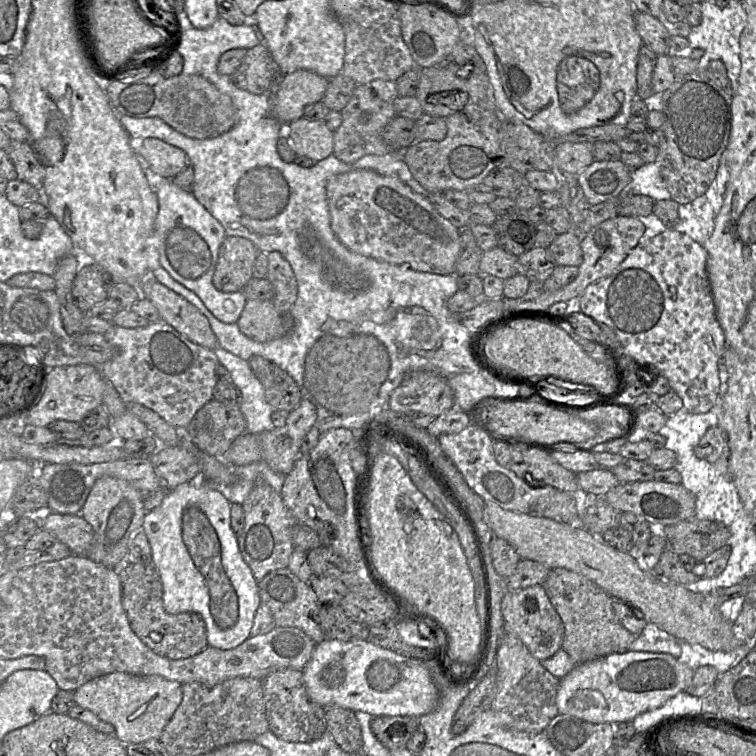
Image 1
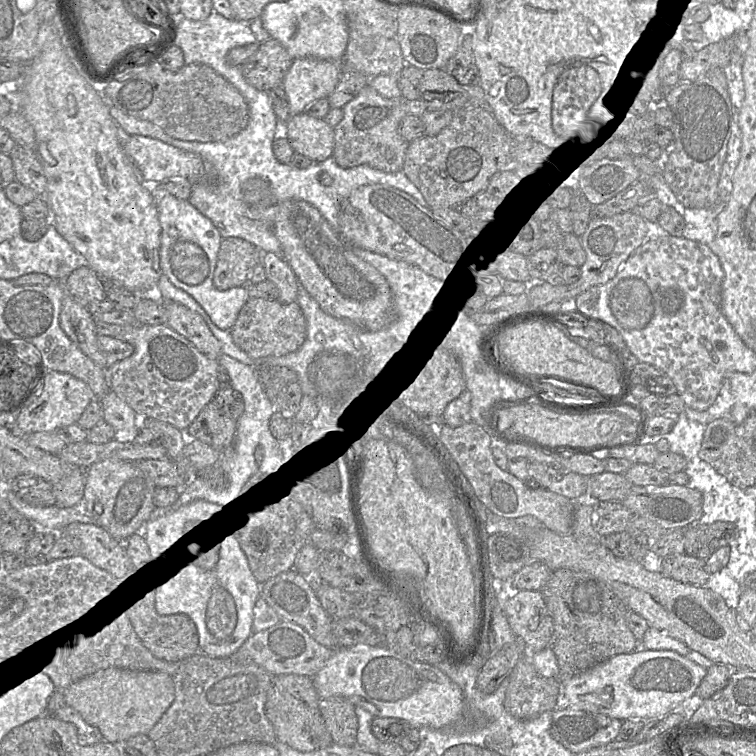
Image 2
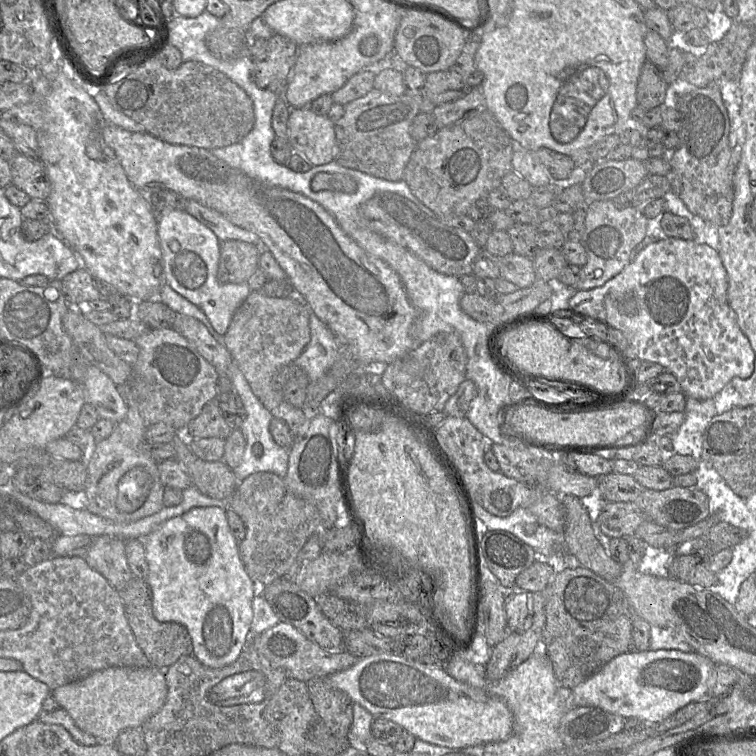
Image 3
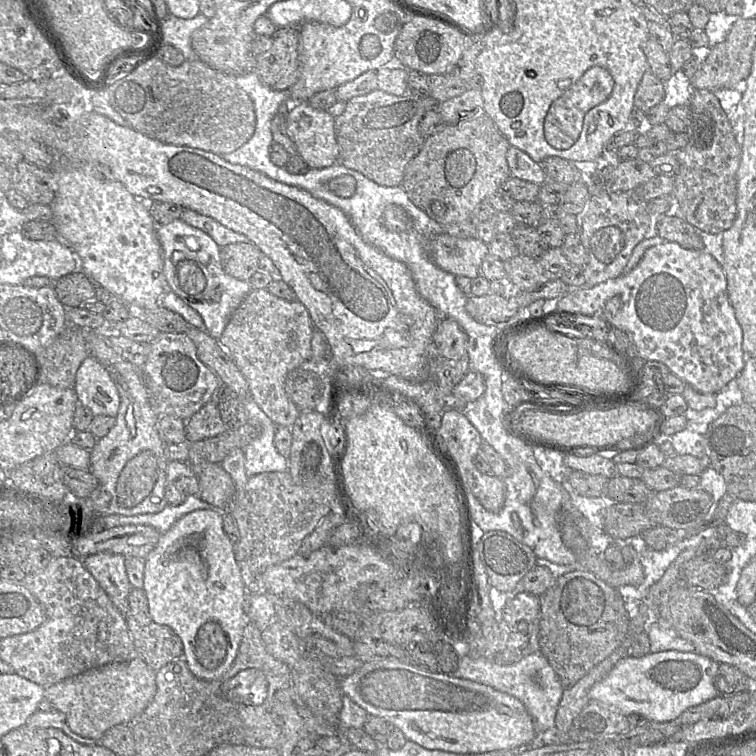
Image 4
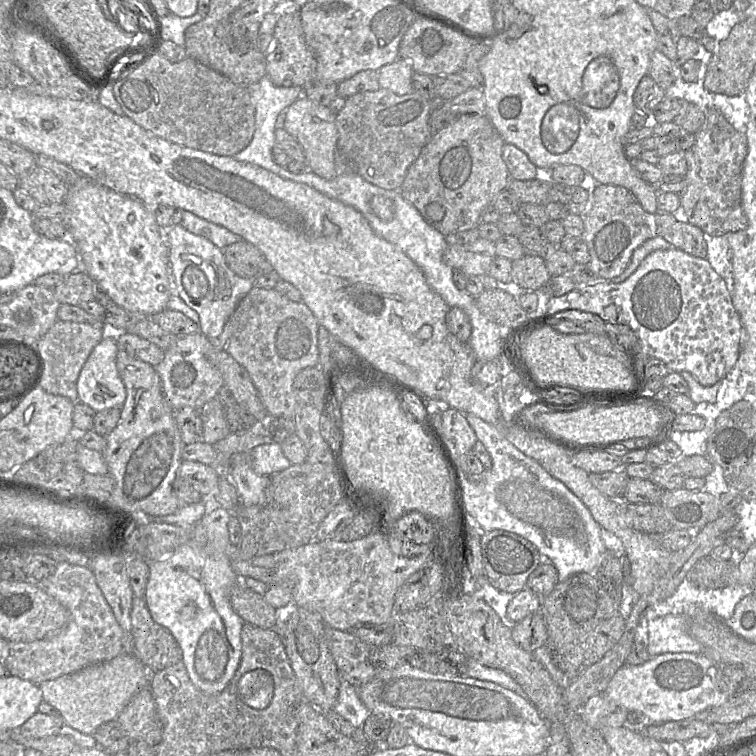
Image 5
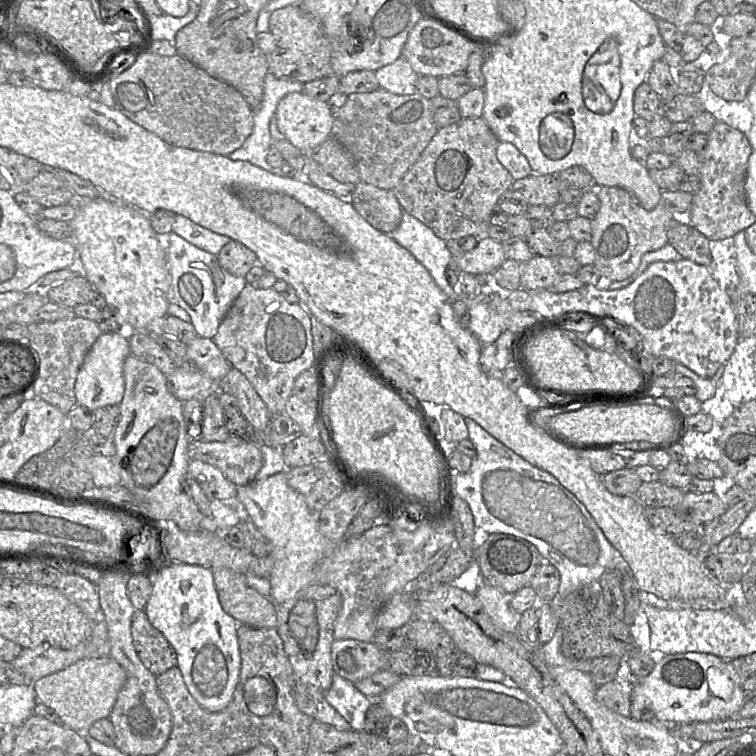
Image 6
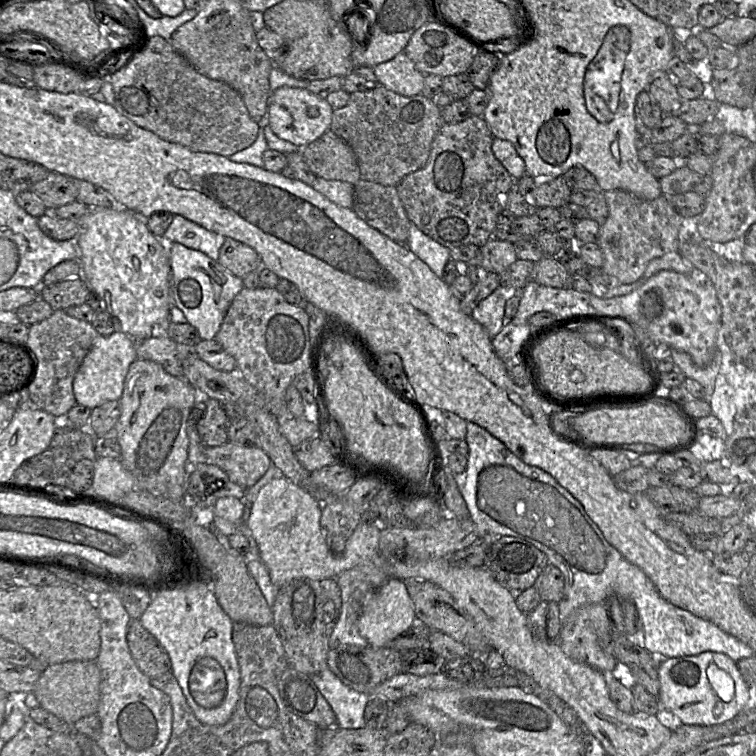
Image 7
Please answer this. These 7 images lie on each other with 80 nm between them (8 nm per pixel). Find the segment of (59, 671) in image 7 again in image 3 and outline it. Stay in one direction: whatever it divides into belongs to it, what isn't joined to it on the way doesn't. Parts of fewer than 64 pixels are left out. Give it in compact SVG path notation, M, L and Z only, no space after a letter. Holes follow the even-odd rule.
M153 666L108 667L51 691L79 729L97 738L99 743L113 744L123 730L141 728L155 715L163 707L167 693L164 670Z

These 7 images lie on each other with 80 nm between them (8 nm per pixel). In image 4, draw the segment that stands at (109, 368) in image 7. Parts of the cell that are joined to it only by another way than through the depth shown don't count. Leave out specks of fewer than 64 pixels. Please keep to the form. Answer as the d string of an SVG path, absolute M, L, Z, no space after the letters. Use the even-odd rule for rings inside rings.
M88 356L79 367L74 389L79 404L89 408L95 416L117 416L119 392L108 371L95 357Z

